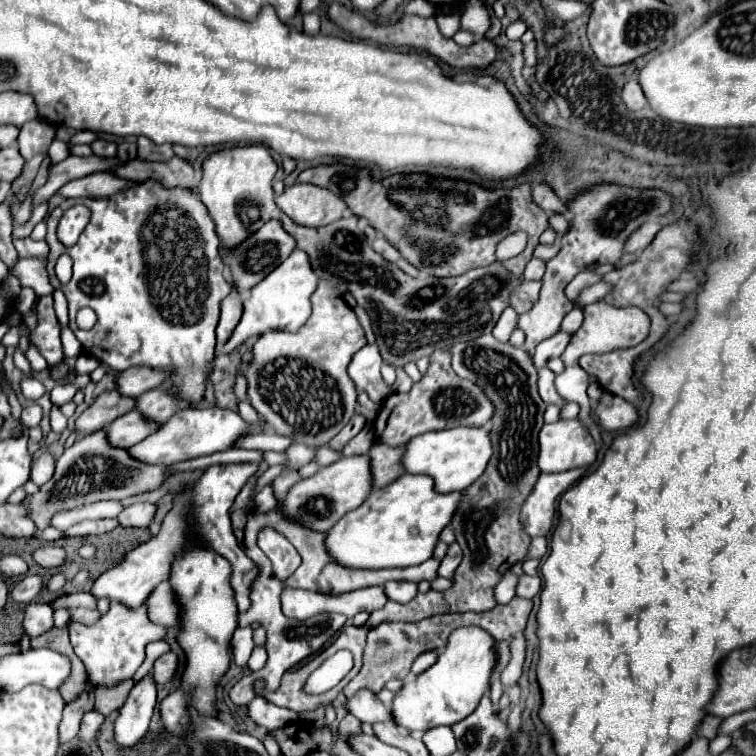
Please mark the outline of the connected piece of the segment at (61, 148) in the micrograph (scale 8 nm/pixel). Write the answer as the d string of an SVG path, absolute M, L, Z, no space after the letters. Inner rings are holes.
M55 138L49 147L48 155L50 157L50 165L63 161L69 155L67 144Z

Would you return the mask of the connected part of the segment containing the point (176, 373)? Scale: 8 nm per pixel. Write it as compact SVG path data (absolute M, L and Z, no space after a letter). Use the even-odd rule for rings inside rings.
M147 179L111 197L67 199L59 207L51 209L45 223L45 241L51 247L47 263L49 279L51 285L55 289L61 289L67 297L69 327L79 339L83 351L99 359L111 371L125 371L127 367L151 367L155 371L169 371L169 383L173 395L179 401L187 401L189 405L197 405L199 401L203 401L207 377L213 371L215 361L215 323L219 319L219 303L231 293L233 285L223 277L225 265L219 255L219 237L215 233L207 207L199 199L197 189L169 189L159 181ZM77 203L91 209L91 221L73 247L63 247L55 237L57 217L67 207L73 207ZM63 253L73 259L73 277L65 285L59 283L53 271L57 259ZM83 307L91 307L97 315L97 323L89 331L79 329L75 323L75 315Z

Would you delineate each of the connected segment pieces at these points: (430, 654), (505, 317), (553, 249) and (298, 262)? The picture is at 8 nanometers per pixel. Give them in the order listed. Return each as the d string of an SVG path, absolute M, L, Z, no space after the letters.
M425 651L425 653L423 653L423 655L413 663L411 673L413 673L413 675L419 675L419 673L425 671L427 667L431 667L431 665L437 661L437 657L439 657L437 651Z
M507 307L507 309L501 313L501 317L499 317L499 321L497 321L497 327L493 329L493 337L499 339L501 343L507 343L515 327L517 327L517 313L515 313L513 307Z
M559 239L553 243L553 245L549 245L549 247L545 247L545 245L537 245L537 249L533 251L533 257L537 257L537 259L543 259L543 261L549 261L549 259L553 259L557 253L559 253Z
M295 249L291 257L287 257L277 269L273 269L261 283L257 283L249 291L249 297L243 299L241 321L235 327L231 339L225 343L225 351L233 351L249 337L263 335L265 331L271 331L271 329L295 333L311 315L309 297L315 289L317 289L317 275L311 271L307 255L301 249Z

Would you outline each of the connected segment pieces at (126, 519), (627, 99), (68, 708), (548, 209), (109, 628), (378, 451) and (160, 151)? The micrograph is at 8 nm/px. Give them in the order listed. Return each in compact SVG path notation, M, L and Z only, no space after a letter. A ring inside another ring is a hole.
M137 501L131 505L123 505L124 509L121 515L117 517L123 527L141 527L147 528L154 517L157 507L157 501Z
M631 79L631 81L625 83L625 87L623 87L623 91L621 91L621 101L623 101L623 103L627 105L627 109L631 109L631 111L637 111L637 109L641 109L641 107L647 105L645 95L643 95L643 91L641 91L641 87L639 87L639 83L637 83L635 79Z
M87 683L85 693L77 701L65 705L61 725L59 725L59 743L61 745L71 741L77 735L83 713L91 711L91 709L93 709L93 687Z
M537 185L531 195L533 195L533 203L537 207L541 207L549 215L553 215L553 213L565 213L567 211L567 207L559 201L559 197L547 185Z
M111 603L107 615L103 615L93 625L83 625L78 622L71 624L70 641L75 654L84 663L89 681L95 687L117 687L121 681L131 679L135 671L141 667L145 659L145 645L151 641L159 641L165 635L165 629L151 623L147 619L147 609L141 605L135 611L129 611L121 603Z
M375 443L369 449L373 489L385 487L387 483L395 481L403 473L401 455L403 455L403 447L387 447L383 443Z
M139 137L137 145L139 145L139 159L145 159L145 161L167 161L167 159L173 157L173 149L167 143L165 145L155 145L155 143L151 143L151 139Z

